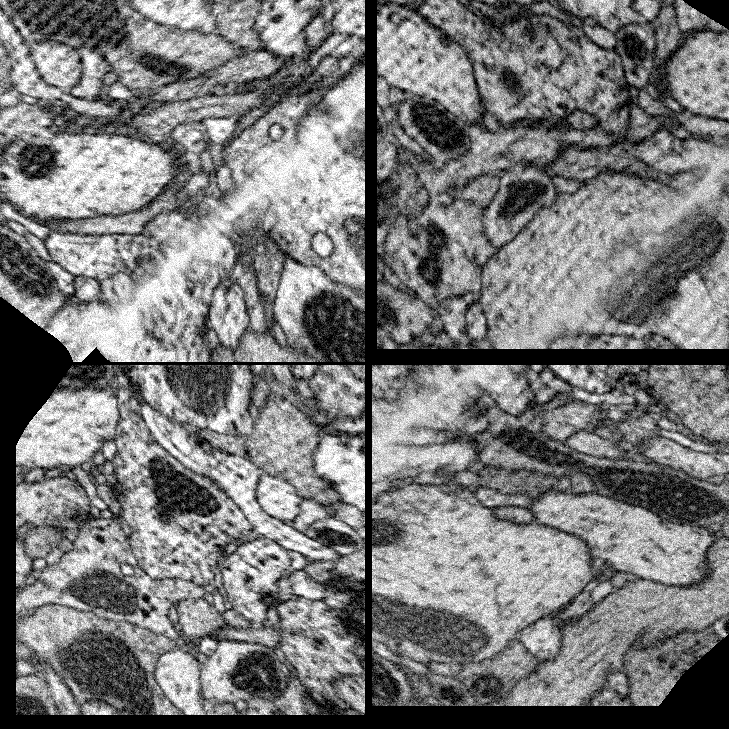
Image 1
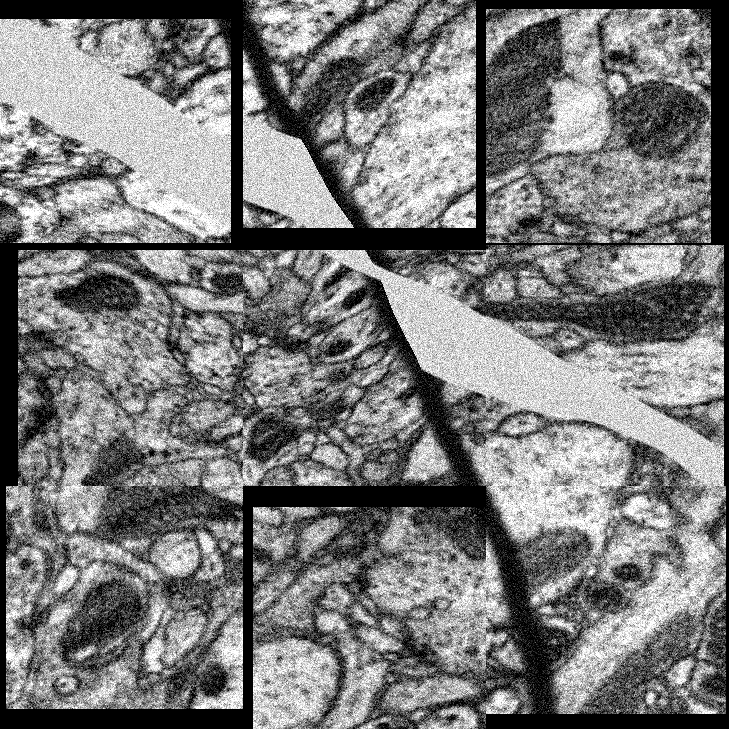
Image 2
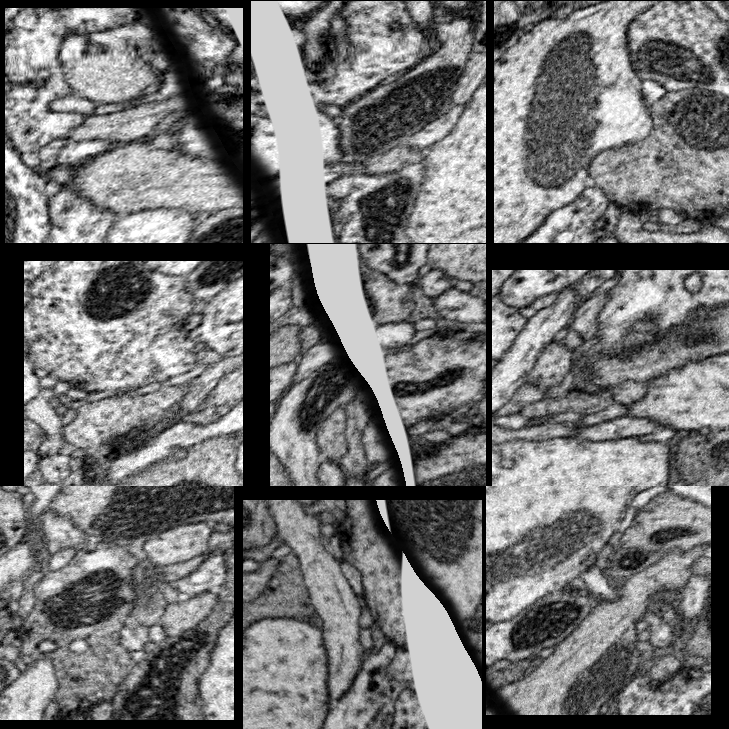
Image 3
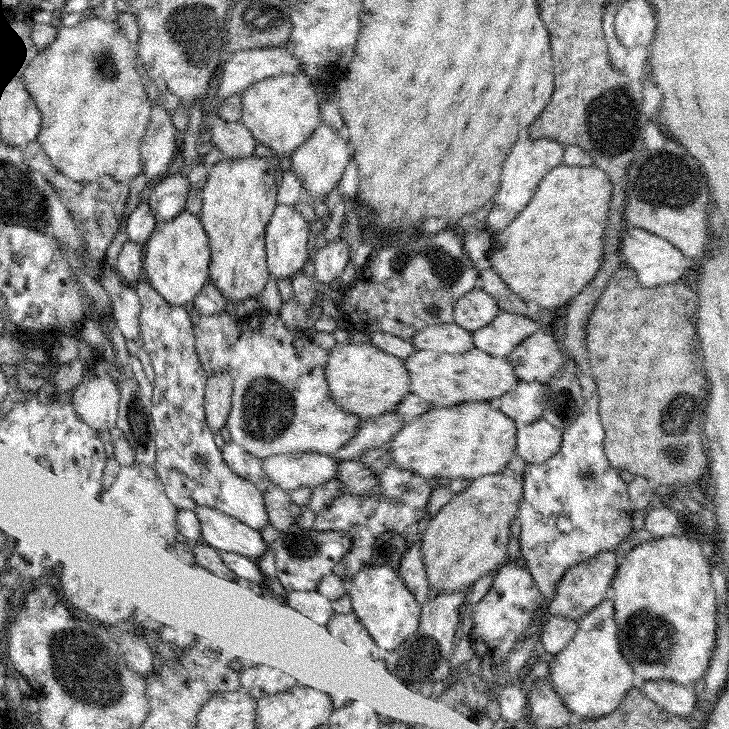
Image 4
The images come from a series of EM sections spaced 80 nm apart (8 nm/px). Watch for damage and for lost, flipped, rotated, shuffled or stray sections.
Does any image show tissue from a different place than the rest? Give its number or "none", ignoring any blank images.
4

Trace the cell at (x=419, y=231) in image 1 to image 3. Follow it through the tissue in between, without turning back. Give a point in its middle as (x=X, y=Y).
(x=372, y=238)

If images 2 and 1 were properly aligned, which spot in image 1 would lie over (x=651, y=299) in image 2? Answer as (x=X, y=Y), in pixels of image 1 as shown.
(x=672, y=484)

